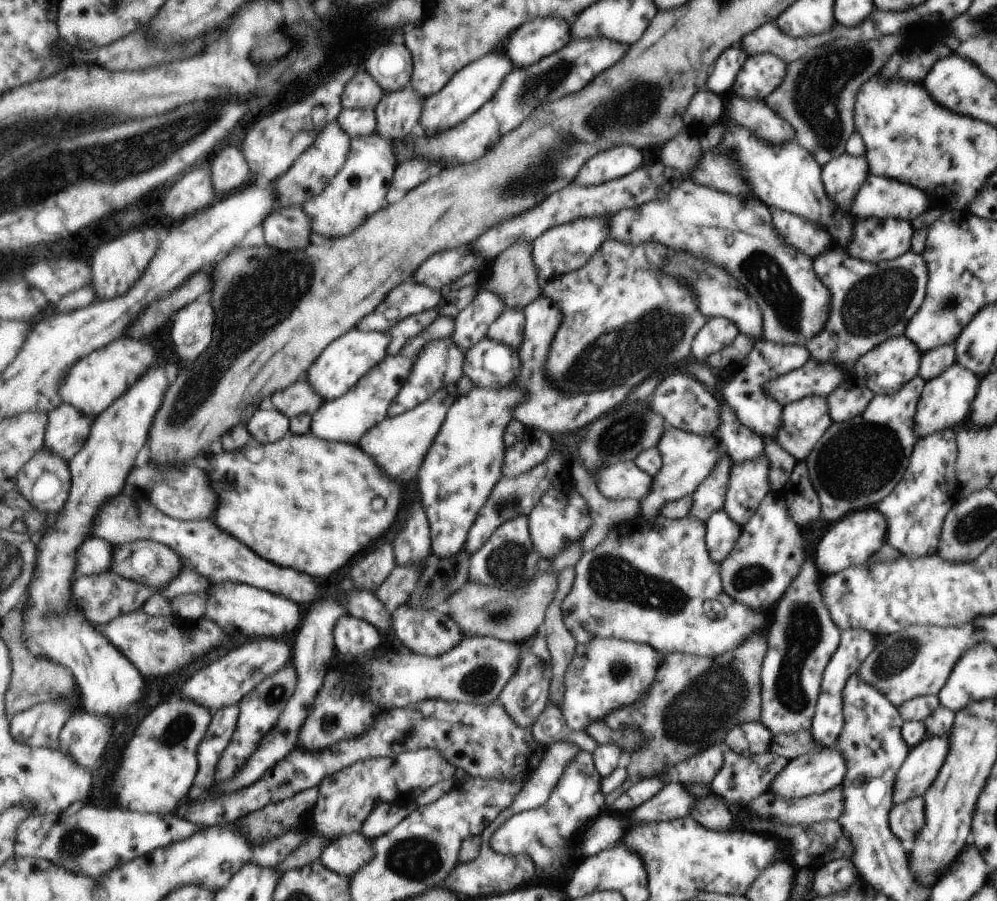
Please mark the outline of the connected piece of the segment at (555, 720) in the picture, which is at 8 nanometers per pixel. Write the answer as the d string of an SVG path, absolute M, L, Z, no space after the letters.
M548 701L547 708L531 726L531 732L537 742L547 746L561 741L569 741L579 745L583 751L591 754L597 750L598 744L585 731L574 731L566 723L561 710Z

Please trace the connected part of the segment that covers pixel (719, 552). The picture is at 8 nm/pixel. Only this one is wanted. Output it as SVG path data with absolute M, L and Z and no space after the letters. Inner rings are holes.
M724 509L711 513L705 524L705 541L707 542L708 556L713 562L719 564L727 558L735 547L736 540L740 536L738 524L735 524L725 514Z

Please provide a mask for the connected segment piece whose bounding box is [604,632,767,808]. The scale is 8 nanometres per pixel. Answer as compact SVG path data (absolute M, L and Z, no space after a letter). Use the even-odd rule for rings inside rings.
M765 632L753 633L748 639L738 644L732 651L722 655L711 657L686 655L685 653L669 653L663 656L661 664L656 672L655 680L648 692L637 703L611 711L604 723L613 730L633 725L641 728L642 735L646 738L646 744L635 753L623 755L623 766L627 778L621 786L613 789L605 796L605 808L621 797L624 792L635 783L643 779L660 777L660 782L665 786L669 782L669 776L674 771L675 765L688 761L709 747L723 747L726 735L733 727L739 727L745 723L753 723L749 720L749 712L757 712L761 706L760 668L766 652Z

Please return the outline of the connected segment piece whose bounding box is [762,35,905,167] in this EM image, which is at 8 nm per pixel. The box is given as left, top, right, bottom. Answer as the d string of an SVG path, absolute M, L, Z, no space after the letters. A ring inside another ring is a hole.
M885 35L868 41L837 37L823 45L807 49L797 60L786 63L785 74L779 86L762 101L794 128L793 142L811 154L822 167L844 153L846 140L854 131L853 102L856 92L903 45L904 38L897 35Z

